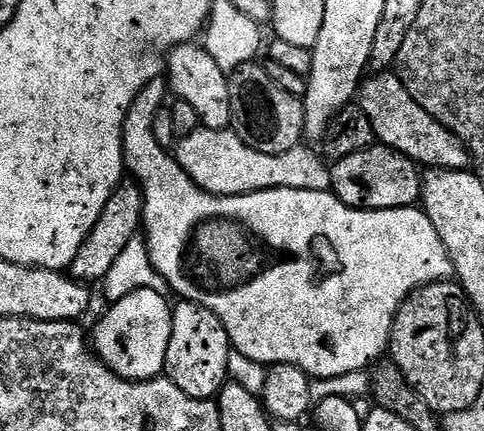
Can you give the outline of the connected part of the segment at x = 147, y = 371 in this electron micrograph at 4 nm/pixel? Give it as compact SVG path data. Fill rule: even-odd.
M133 291L133 295L125 295L125 299L114 302L111 309L99 321L99 326L93 333L93 349L100 361L127 381L148 381L164 372L165 351L171 338L172 302L168 298L157 295L157 291Z

